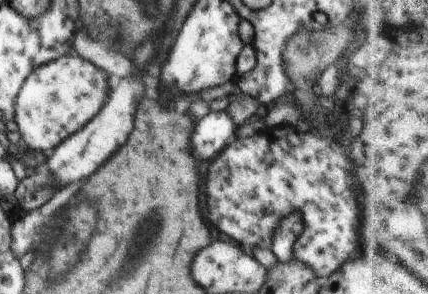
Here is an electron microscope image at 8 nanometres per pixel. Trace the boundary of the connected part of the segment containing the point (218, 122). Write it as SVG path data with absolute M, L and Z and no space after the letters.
M226 110L210 111L193 129L191 135L191 147L195 149L193 155L201 161L215 157L215 153L218 155L235 139L237 127Z

